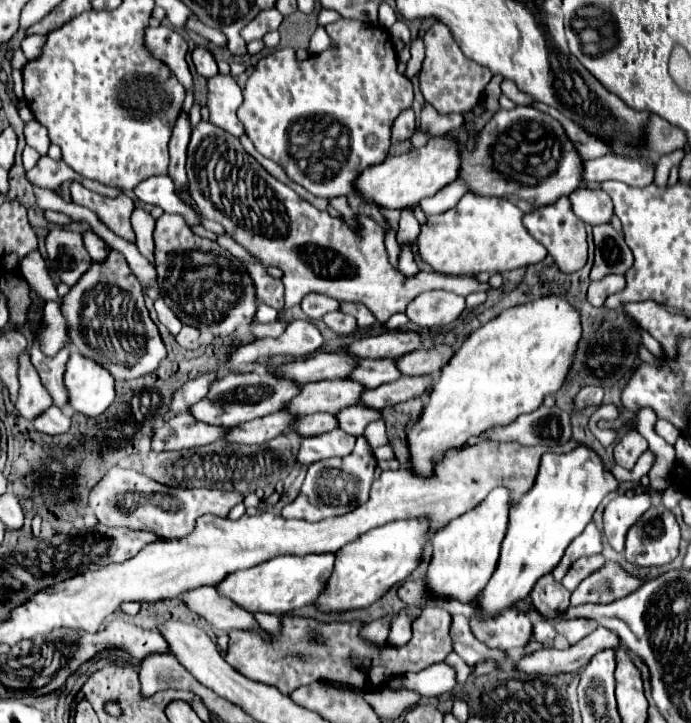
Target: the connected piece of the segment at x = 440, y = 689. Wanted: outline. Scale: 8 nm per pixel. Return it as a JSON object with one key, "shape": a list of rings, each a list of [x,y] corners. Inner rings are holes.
{"shape":[[[437,663],[433,667],[427,667],[425,671],[419,673],[409,673],[397,679],[389,681],[389,689],[415,689],[423,697],[437,697],[443,693],[449,693],[457,685],[455,681],[455,669],[449,667],[447,663]]]}

